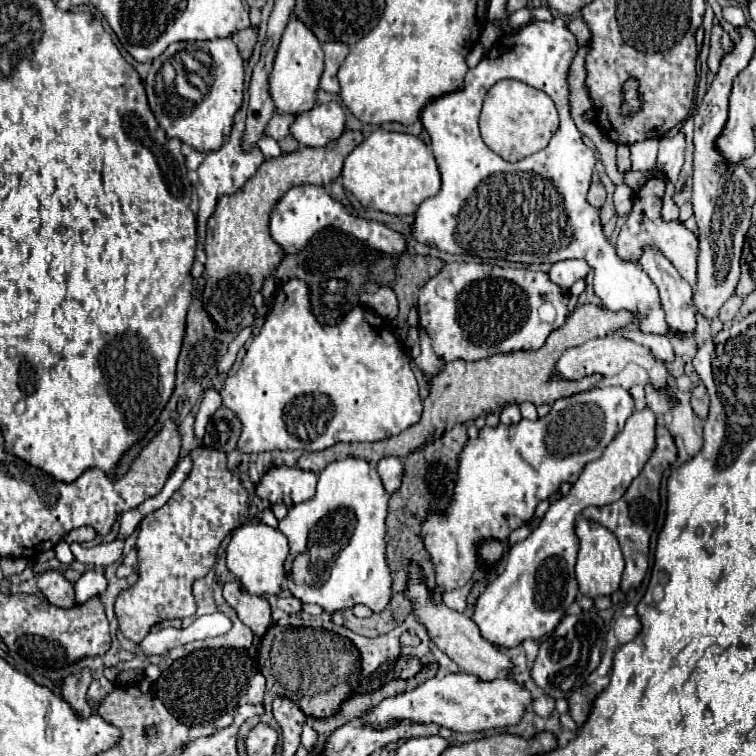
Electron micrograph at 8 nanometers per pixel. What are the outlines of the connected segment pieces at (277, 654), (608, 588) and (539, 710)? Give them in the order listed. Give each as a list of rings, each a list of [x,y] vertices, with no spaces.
[[[274,624],[268,628],[268,632],[262,638],[260,652],[258,652],[258,666],[260,672],[266,676],[266,698],[272,700],[276,696],[286,696],[294,700],[306,716],[312,718],[330,718],[334,716],[342,702],[352,694],[354,686],[358,684],[360,676],[360,652],[358,648],[344,636],[338,636],[330,630],[320,630],[320,628],[286,628]]]
[[[588,518],[578,520],[576,534],[580,538],[580,550],[578,550],[578,562],[576,562],[576,578],[578,578],[580,594],[590,596],[590,598],[610,596],[612,592],[618,590],[622,570],[624,570],[624,558],[622,558],[616,536],[608,528],[600,526]]]
[[[543,695],[542,698],[534,700],[532,708],[534,708],[534,712],[536,712],[538,716],[548,718],[548,716],[554,712],[554,704],[556,704],[556,700],[552,700],[548,695]]]

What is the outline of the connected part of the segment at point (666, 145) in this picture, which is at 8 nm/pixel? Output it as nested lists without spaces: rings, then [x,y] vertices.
[[[678,132],[672,138],[660,140],[660,152],[658,152],[658,168],[666,172],[668,180],[676,184],[678,174],[684,164],[684,150],[686,150],[686,138],[684,132]]]

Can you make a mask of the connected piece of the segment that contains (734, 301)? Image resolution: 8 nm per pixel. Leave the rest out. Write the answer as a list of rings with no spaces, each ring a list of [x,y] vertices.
[[[732,296],[722,308],[720,308],[720,320],[722,322],[730,322],[730,320],[734,320],[734,316],[738,314],[738,310],[740,310],[740,304],[742,304],[742,298],[740,296]]]

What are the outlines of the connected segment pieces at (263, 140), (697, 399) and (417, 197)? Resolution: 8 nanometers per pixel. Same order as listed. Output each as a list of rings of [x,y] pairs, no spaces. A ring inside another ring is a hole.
[[[264,134],[264,136],[260,136],[260,150],[264,152],[264,156],[270,160],[270,158],[276,158],[276,156],[280,156],[282,154],[282,150],[280,150],[280,146],[278,146],[278,142],[274,140],[274,138],[270,138],[268,134]]]
[[[702,384],[696,386],[694,392],[692,392],[692,410],[702,420],[708,416],[708,394],[706,394],[706,388]]]
[[[380,128],[348,154],[344,160],[342,184],[364,208],[394,216],[408,216],[414,214],[426,198],[438,194],[440,172],[432,150],[418,136]]]

